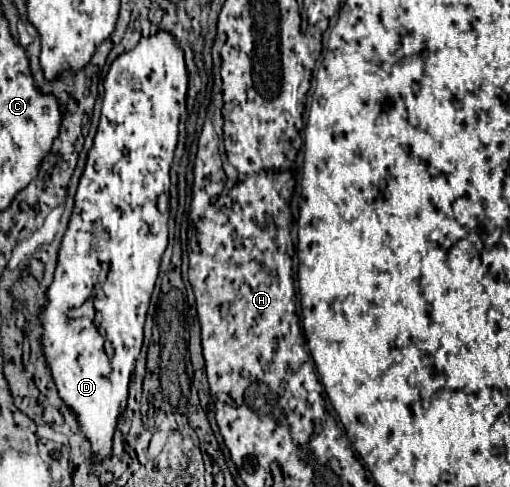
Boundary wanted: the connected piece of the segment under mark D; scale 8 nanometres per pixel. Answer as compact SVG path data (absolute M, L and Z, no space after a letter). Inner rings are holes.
M163 29L155 35L141 37L135 49L113 61L103 85L105 95L101 123L77 187L69 227L61 241L55 279L47 289L49 303L39 319L45 329L45 355L59 395L67 401L67 405L71 405L71 409L75 409L83 435L91 441L97 461L111 453L111 437L127 399L127 385L143 343L143 323L149 299L155 287L161 257L167 249L169 209L161 211L159 195L169 191L171 185L169 171L177 147L183 101L187 99L189 89L189 71L179 41ZM89 297L93 297L95 317L69 319L69 309L81 307Z

